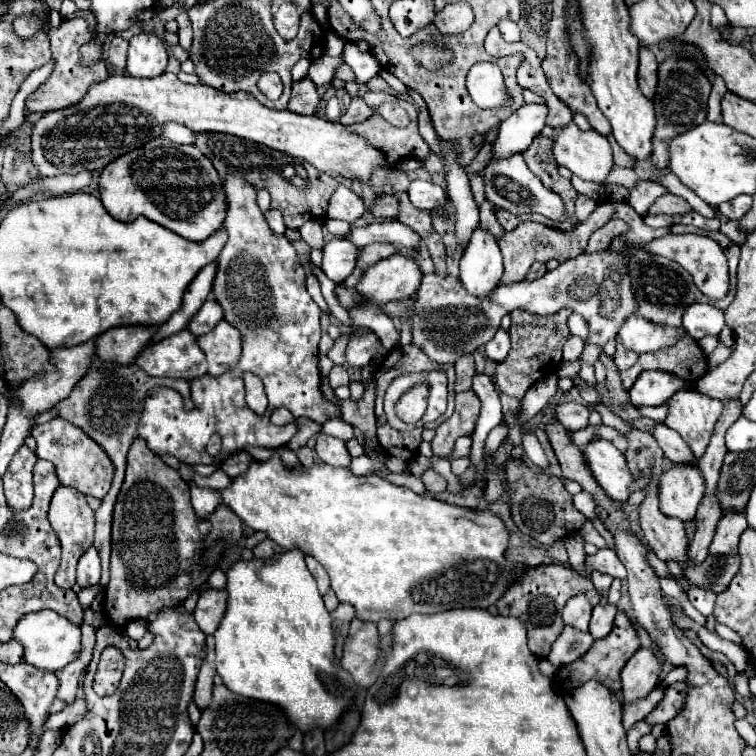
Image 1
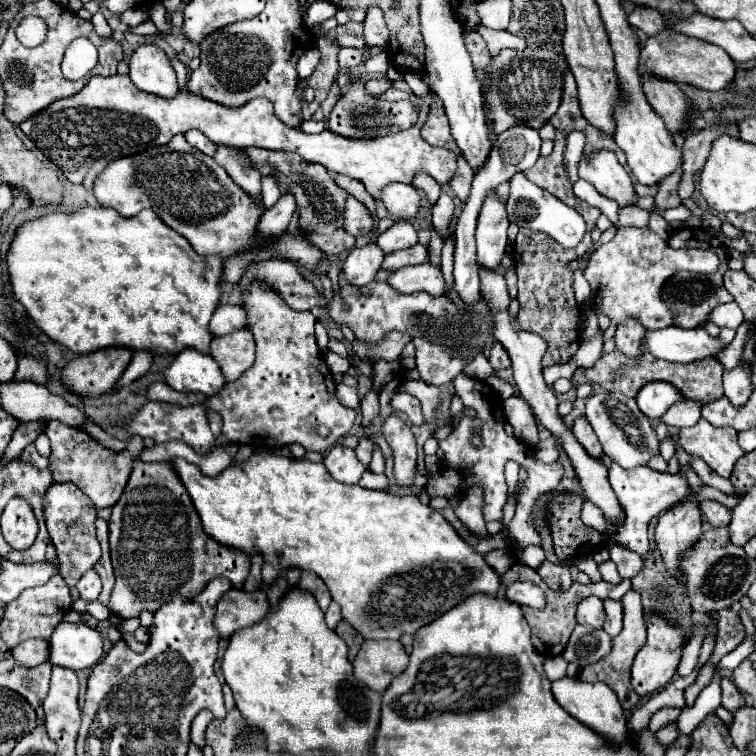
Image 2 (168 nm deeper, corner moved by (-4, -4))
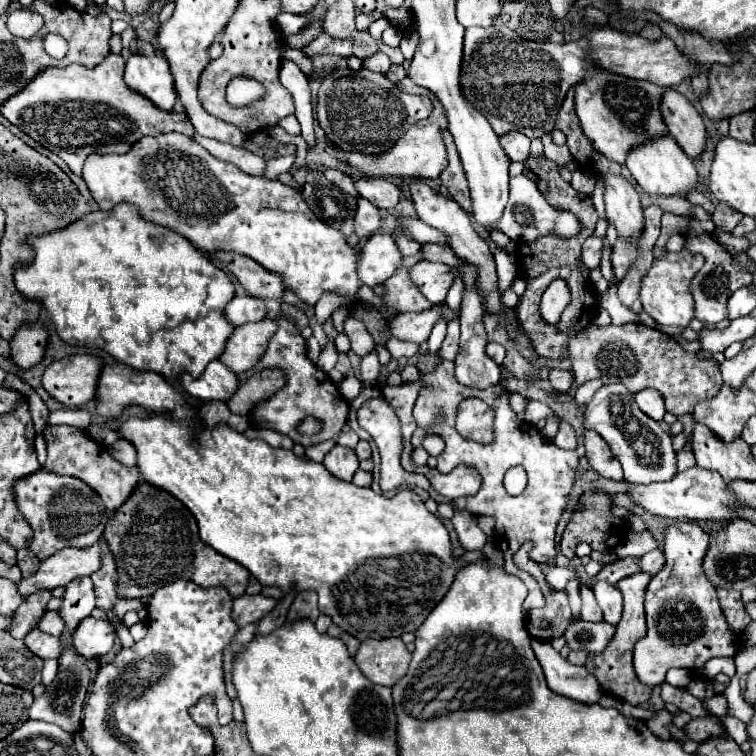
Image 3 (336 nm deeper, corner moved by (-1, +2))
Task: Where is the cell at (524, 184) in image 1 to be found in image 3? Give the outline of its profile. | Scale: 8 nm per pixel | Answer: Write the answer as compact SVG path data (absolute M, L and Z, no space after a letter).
M514 176L510 178L510 200L504 208L504 214L500 220L496 220L494 224L490 224L488 228L490 232L498 230L502 234L506 234L512 240L520 240L520 242L534 242L536 238L548 236L548 234L558 234L562 238L570 238L578 232L578 220L566 212L566 210L554 210L546 198L542 198L540 190L534 186L534 182L530 182L530 178L526 176Z

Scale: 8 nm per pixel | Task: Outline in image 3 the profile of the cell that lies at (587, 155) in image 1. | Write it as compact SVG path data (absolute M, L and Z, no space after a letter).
M602 176L602 180L606 182L604 194L606 220L614 224L618 238L622 240L638 238L644 226L640 194L622 176Z

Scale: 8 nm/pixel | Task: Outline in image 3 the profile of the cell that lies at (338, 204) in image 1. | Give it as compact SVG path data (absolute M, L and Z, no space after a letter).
M358 198L358 218L356 218L356 234L360 238L368 238L376 234L380 228L380 212L372 202Z

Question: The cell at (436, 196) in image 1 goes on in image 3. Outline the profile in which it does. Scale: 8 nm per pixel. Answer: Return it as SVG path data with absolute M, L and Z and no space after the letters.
M362 176L362 178L354 180L354 186L356 186L356 190L362 198L370 200L380 210L394 208L400 202L400 196L402 196L400 188L386 178Z

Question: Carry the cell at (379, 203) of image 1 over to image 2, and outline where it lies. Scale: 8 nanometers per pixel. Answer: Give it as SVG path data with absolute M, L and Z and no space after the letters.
M335 176L335 182L341 184L351 196L355 196L359 202L363 202L369 212L375 212L375 200L371 198L371 194L365 190L365 186L359 182L359 180L353 180L349 176Z

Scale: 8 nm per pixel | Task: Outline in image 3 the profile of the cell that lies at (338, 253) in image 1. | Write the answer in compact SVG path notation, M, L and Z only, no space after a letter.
M374 234L362 246L360 260L358 260L358 276L366 286L384 284L402 262L402 252L392 234Z

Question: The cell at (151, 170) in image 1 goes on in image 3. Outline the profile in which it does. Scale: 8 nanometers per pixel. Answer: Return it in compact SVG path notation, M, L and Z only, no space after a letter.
M180 132L144 136L126 154L90 154L84 162L82 178L100 210L112 210L120 202L134 204L142 218L182 234L202 252L230 250L250 256L266 270L278 274L284 286L308 306L316 306L324 292L336 292L356 300L358 288L362 286L362 280L356 274L360 250L352 248L340 230L318 220L300 192L278 180L248 176L234 164L214 158L208 150Z

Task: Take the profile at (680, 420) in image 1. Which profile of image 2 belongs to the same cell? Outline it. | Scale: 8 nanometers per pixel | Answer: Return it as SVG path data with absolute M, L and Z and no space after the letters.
M705 418L691 428L681 428L679 444L687 454L701 456L723 478L731 476L735 462L743 456L741 448L737 448L737 432L731 426L717 428L705 422Z

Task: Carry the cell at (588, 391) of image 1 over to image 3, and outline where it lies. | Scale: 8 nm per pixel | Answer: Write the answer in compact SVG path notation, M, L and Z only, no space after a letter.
M610 384L602 386L592 402L588 404L588 410L584 414L586 428L598 432L606 444L610 444L614 456L624 468L624 480L634 484L652 484L652 482L664 482L676 476L676 452L672 448L672 438L664 432L664 428L642 414L634 402L634 394L626 390L622 384Z

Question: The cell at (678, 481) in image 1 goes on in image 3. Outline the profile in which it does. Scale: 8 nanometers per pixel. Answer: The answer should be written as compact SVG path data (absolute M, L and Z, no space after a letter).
M674 524L664 534L666 566L652 576L646 590L648 634L636 642L634 670L640 682L658 686L670 668L702 672L704 664L716 656L734 656L740 638L734 634L718 604L716 588L702 570L710 536L696 524Z

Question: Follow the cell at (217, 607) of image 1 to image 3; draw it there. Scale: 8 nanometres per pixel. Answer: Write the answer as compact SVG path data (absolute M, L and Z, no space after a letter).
M244 594L244 596L240 596L240 598L234 600L232 614L234 614L238 626L244 628L246 624L256 624L274 606L276 606L276 600L270 598L270 596L262 596L262 594L248 596L248 594Z

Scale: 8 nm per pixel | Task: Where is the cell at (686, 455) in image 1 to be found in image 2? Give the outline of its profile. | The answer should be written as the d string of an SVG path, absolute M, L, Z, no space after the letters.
M691 456L691 458L689 458L689 466L691 466L691 470L703 480L703 484L713 486L713 488L717 488L717 490L721 490L721 492L727 492L727 494L735 494L733 488L731 488L731 482L725 480L725 478L721 478L721 476L717 476L717 474L715 474L707 464L703 464L697 456Z

